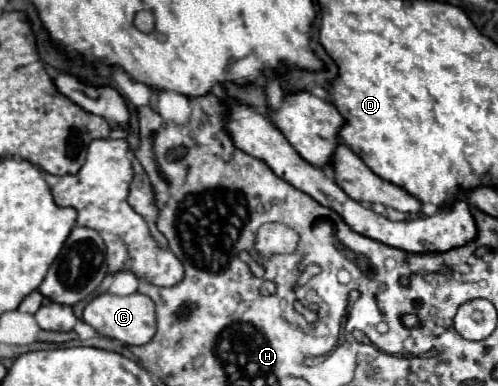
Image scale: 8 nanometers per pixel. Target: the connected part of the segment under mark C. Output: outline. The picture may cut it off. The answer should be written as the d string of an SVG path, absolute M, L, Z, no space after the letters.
M140 292L130 296L112 296L112 294L100 294L96 296L86 308L84 308L84 322L88 322L100 336L116 338L122 344L130 346L142 346L152 340L156 334L156 312L154 302L148 296L142 296Z

